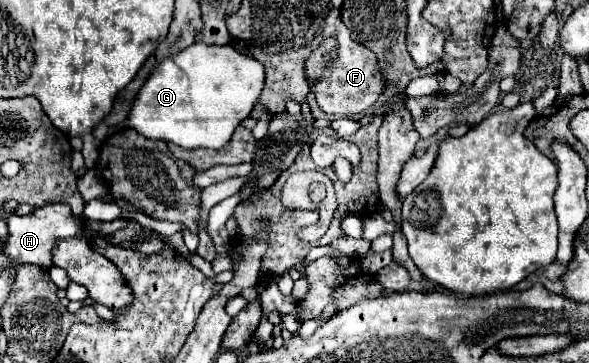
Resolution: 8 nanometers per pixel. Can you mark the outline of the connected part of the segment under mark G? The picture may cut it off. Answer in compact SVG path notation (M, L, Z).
M195 42L183 52L163 60L155 66L143 88L139 90L135 104L129 112L129 126L145 134L153 140L173 142L181 148L223 148L229 144L235 128L251 114L255 102L259 100L265 88L265 66L251 58L249 54L241 54L233 44L225 46L205 46L203 42Z

